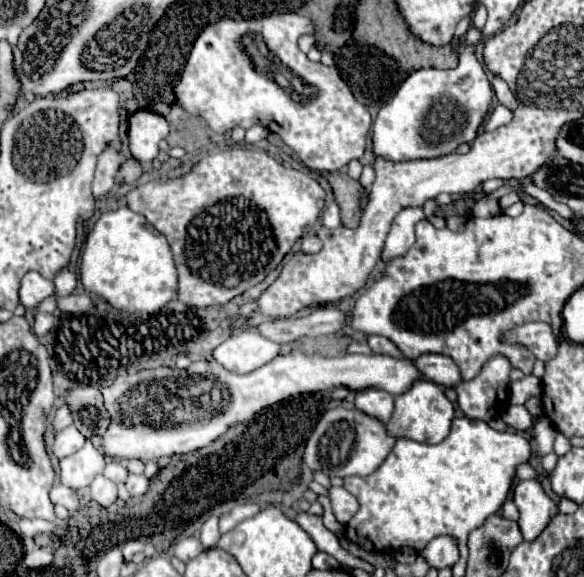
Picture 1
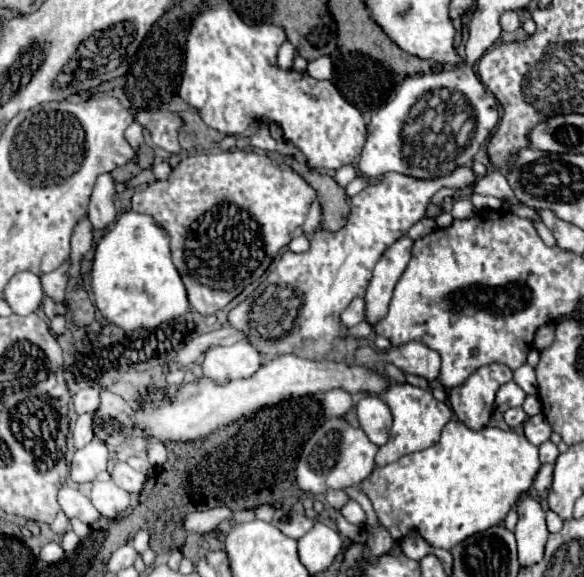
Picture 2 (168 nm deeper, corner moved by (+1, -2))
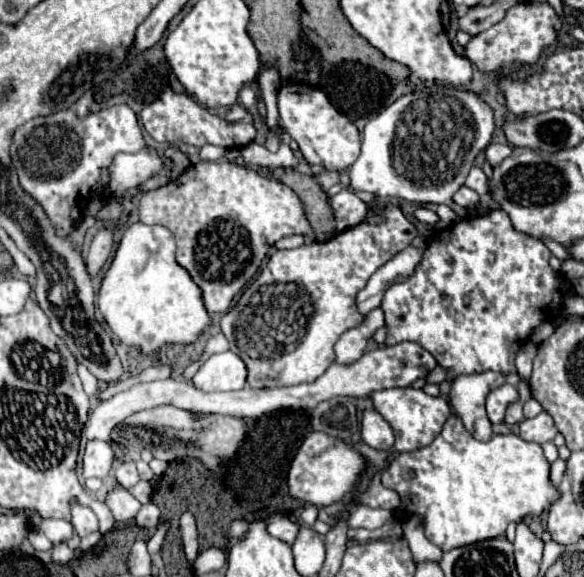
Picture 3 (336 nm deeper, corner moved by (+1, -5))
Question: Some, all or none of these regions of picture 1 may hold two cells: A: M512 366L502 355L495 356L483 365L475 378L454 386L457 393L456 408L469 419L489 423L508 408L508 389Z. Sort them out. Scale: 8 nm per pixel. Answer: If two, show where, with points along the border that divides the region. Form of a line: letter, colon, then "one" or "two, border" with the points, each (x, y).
A: one

